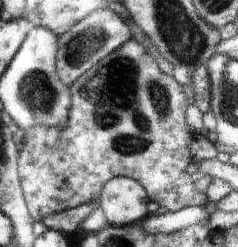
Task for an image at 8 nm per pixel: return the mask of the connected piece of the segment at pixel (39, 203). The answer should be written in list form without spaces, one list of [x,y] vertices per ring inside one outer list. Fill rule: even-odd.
[[[138,41],[127,43],[72,85],[74,105],[68,127],[28,131],[20,177],[35,221],[98,201],[106,181],[118,175],[140,181],[148,189],[148,197],[169,212],[206,203],[206,194],[194,187],[186,173],[186,165],[192,161],[192,135],[184,121],[186,95],[174,77],[158,69]]]

